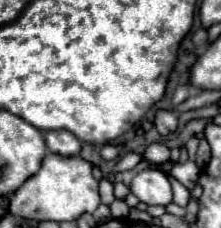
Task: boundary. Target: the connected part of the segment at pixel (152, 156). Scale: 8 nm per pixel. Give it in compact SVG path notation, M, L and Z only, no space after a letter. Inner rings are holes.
M156 142L156 144L150 144L150 146L146 148L144 156L146 156L146 160L150 160L150 162L162 164L162 162L168 162L168 160L170 160L170 150L168 150L168 146Z

